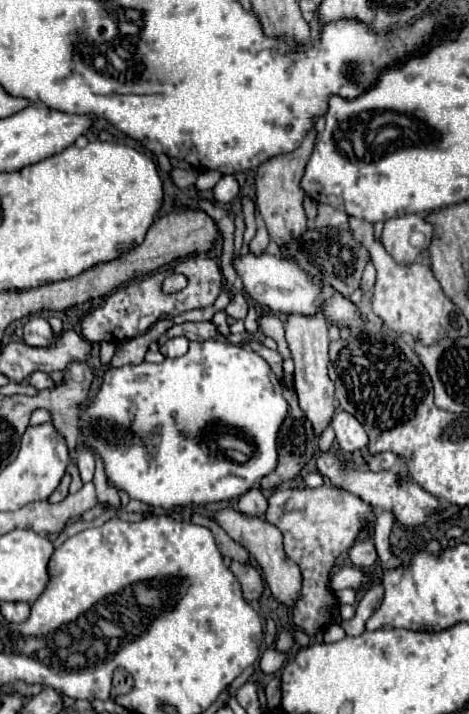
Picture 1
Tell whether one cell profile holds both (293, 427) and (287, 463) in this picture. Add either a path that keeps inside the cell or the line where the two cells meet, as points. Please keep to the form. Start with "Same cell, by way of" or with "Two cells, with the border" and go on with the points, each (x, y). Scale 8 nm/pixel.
Same cell, by way of (288, 445)

